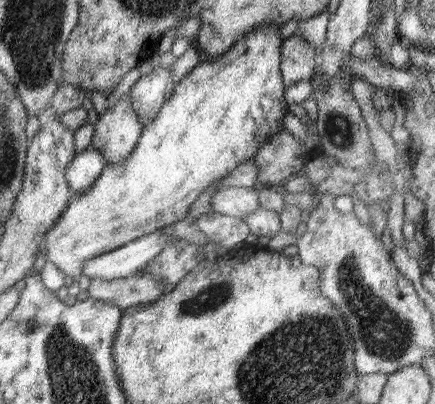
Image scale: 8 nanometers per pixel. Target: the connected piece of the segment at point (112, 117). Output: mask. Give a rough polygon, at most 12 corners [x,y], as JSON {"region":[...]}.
{"region":[[127,96],[99,115],[90,147],[119,164],[141,118]]}

